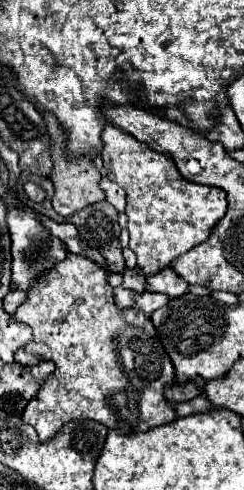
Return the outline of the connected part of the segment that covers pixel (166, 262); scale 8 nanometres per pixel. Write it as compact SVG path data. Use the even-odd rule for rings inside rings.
M111 123L105 125L101 139L107 177L127 193L129 249L137 255L137 267L145 277L171 267L179 255L209 239L215 223L227 213L227 193L223 189L193 185L181 177L169 155L153 151Z

